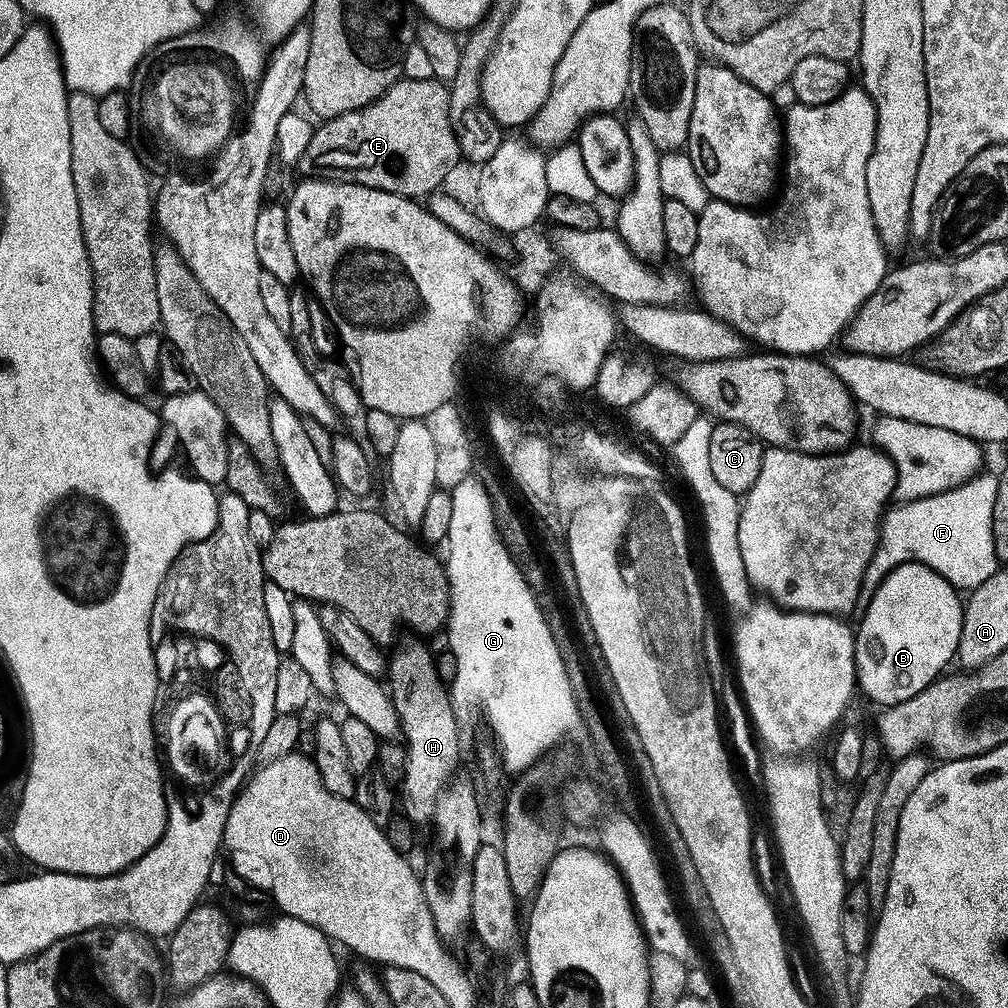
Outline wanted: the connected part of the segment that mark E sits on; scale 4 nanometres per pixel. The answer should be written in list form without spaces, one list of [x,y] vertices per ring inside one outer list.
[[[401,78],[396,80],[394,86],[387,88],[380,97],[378,97],[372,104],[366,105],[365,108],[350,110],[346,114],[323,121],[323,123],[315,129],[313,137],[310,138],[310,144],[306,147],[305,152],[299,160],[298,169],[300,169],[301,172],[299,175],[304,178],[335,180],[341,184],[361,184],[367,188],[377,188],[383,192],[398,194],[399,196],[407,196],[409,198],[428,198],[441,187],[442,184],[440,183],[442,183],[443,180],[455,170],[456,163],[461,163],[461,160],[462,157],[460,154],[460,147],[458,146],[458,138],[454,138],[454,130],[450,126],[447,87],[435,78],[430,80],[406,80]]]

